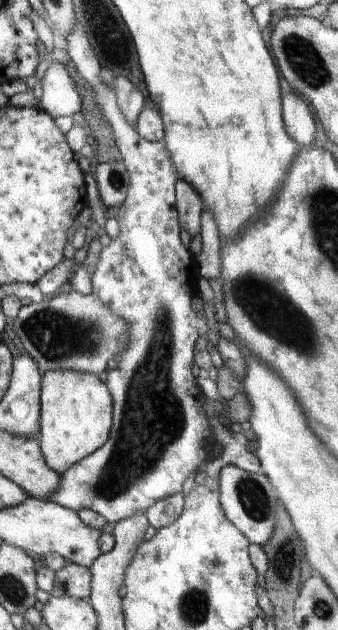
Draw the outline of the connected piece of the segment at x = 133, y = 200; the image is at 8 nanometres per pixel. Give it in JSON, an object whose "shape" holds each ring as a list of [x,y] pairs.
{"shape":[[[76,22],[76,24],[74,24],[74,28],[70,30],[70,36],[68,36],[66,44],[66,50],[68,52],[68,56],[72,59],[72,62],[74,62],[74,68],[76,68],[76,70],[78,70],[78,74],[80,74],[80,76],[82,76],[82,78],[92,86],[92,90],[94,90],[94,94],[96,94],[93,102],[101,108],[105,123],[110,125],[113,138],[117,144],[120,154],[122,155],[123,163],[126,165],[126,170],[129,174],[130,188],[128,189],[127,200],[124,201],[124,204],[120,206],[114,214],[112,214],[112,216],[118,221],[120,234],[118,234],[116,239],[111,241],[108,246],[102,247],[100,259],[96,262],[96,271],[91,277],[91,292],[94,292],[94,294],[100,298],[100,302],[104,302],[104,306],[108,306],[108,310],[113,310],[114,314],[116,314],[116,318],[122,318],[124,322],[128,322],[128,340],[126,340],[126,348],[118,354],[118,358],[120,358],[120,360],[111,365],[108,369],[106,378],[108,390],[111,391],[111,394],[116,394],[116,430],[111,430],[111,438],[108,438],[106,444],[104,444],[100,449],[95,450],[94,453],[84,457],[78,464],[71,466],[70,469],[63,472],[60,477],[60,490],[58,490],[58,492],[54,492],[54,494],[48,498],[48,501],[68,507],[76,513],[84,508],[94,510],[98,512],[98,514],[103,515],[109,528],[117,522],[124,521],[126,518],[134,516],[134,514],[146,512],[150,506],[162,500],[162,498],[171,496],[171,494],[181,490],[184,480],[186,480],[190,474],[194,474],[194,472],[200,468],[200,464],[202,464],[202,462],[206,462],[206,456],[210,458],[210,450],[212,450],[210,424],[208,424],[206,414],[204,414],[204,410],[202,410],[202,400],[200,400],[200,394],[198,394],[200,390],[196,388],[196,384],[194,384],[194,376],[192,376],[192,362],[194,362],[194,348],[196,348],[196,340],[200,338],[200,334],[202,334],[202,332],[204,332],[204,336],[208,336],[208,334],[210,334],[210,328],[208,328],[206,318],[204,318],[204,316],[198,316],[198,314],[194,312],[194,308],[192,308],[192,296],[188,294],[188,290],[190,290],[190,288],[188,288],[188,280],[190,280],[190,278],[194,278],[194,290],[198,292],[198,288],[196,288],[196,276],[198,276],[198,274],[194,272],[194,270],[196,270],[197,260],[194,260],[194,266],[190,268],[190,266],[184,266],[184,262],[182,262],[182,258],[180,258],[180,254],[178,254],[178,252],[182,252],[182,244],[180,244],[180,222],[178,222],[178,199],[175,197],[175,184],[179,180],[179,174],[176,174],[176,167],[172,164],[172,155],[168,152],[165,139],[162,139],[162,142],[148,142],[148,140],[140,138],[140,134],[138,134],[136,128],[134,128],[134,126],[124,118],[124,113],[123,110],[120,110],[115,90],[112,85],[108,86],[104,84],[104,82],[102,82],[102,78],[100,78],[100,64],[98,64],[98,58],[96,58],[96,54],[92,52],[92,46],[88,44],[86,34],[84,34],[84,30],[80,28],[80,24],[78,22]]]}

